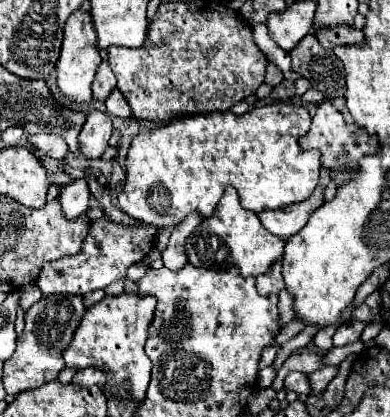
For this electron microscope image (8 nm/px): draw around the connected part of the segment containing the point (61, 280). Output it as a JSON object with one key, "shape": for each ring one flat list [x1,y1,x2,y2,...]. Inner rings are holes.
{"shape":[[103,215,97,221,91,221,87,239,83,239,83,247,77,255,69,255,57,261,43,263,41,275,37,279,37,287,43,295,53,293,69,293,69,295,85,295,95,289,105,289,109,283,125,277,127,267,143,261,157,243,159,229,153,225,141,227,121,227]]}

